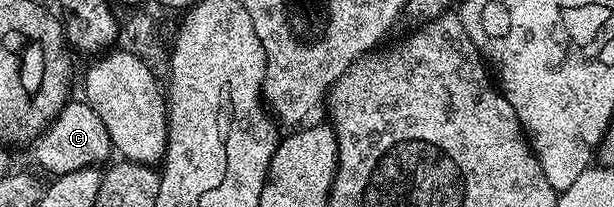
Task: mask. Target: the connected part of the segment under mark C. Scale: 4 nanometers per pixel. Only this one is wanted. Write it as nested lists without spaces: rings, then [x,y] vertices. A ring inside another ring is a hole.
[[[84,102],[65,104],[63,110],[47,125],[45,131],[32,141],[32,148],[34,158],[47,171],[53,172],[49,174],[54,177],[71,174],[71,170],[104,165],[110,159],[109,152],[111,156],[114,151],[111,138],[107,134],[107,126],[103,126],[103,118],[99,118],[99,114],[95,114],[92,106]]]

